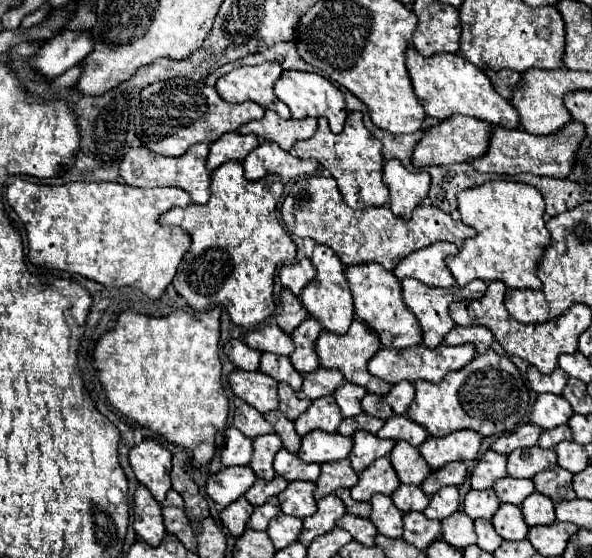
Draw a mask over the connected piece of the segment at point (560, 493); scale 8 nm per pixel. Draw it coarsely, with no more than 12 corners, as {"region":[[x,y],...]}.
{"region":[[560,466],[536,474],[536,492],[554,502],[576,498],[572,474]]}

